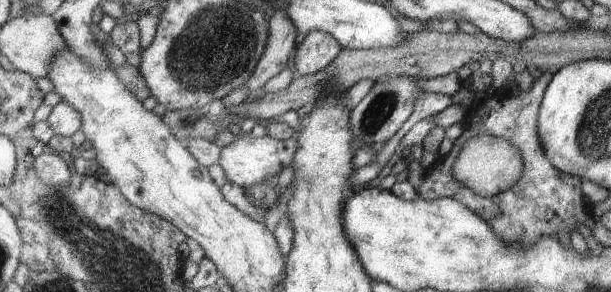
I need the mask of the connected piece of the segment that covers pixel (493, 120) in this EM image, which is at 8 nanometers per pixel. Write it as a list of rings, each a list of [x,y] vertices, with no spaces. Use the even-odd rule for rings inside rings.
[[[542,73],[537,81],[534,81],[530,91],[520,91],[518,95],[509,96],[505,93],[496,96],[497,103],[490,113],[479,117],[473,111],[464,115],[462,122],[463,132],[454,141],[454,146],[446,156],[428,167],[427,175],[421,179],[421,187],[418,189],[420,197],[427,201],[435,199],[451,198],[465,207],[477,212],[483,217],[505,241],[509,243],[535,243],[539,235],[545,237],[560,237],[558,233],[571,234],[578,231],[579,226],[587,226],[592,209],[587,205],[587,199],[582,189],[582,179],[563,173],[549,161],[545,155],[544,145],[538,128],[539,111],[543,101],[543,95],[553,74]],[[489,134],[495,137],[511,140],[524,157],[523,179],[515,187],[502,191],[495,197],[481,197],[473,189],[460,183],[453,175],[453,167],[457,163],[460,151],[477,135]]]

